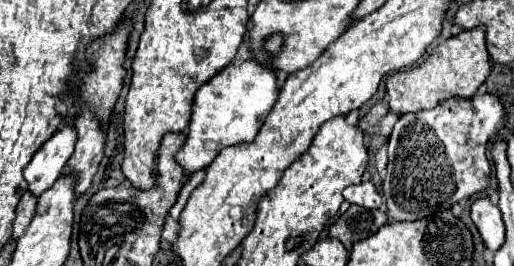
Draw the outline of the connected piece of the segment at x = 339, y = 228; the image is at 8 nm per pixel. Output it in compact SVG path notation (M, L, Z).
M351 206L345 214L341 214L329 228L329 236L337 238L345 244L347 250L359 240L373 236L383 224L387 224L387 214L381 210L367 210L359 206Z

